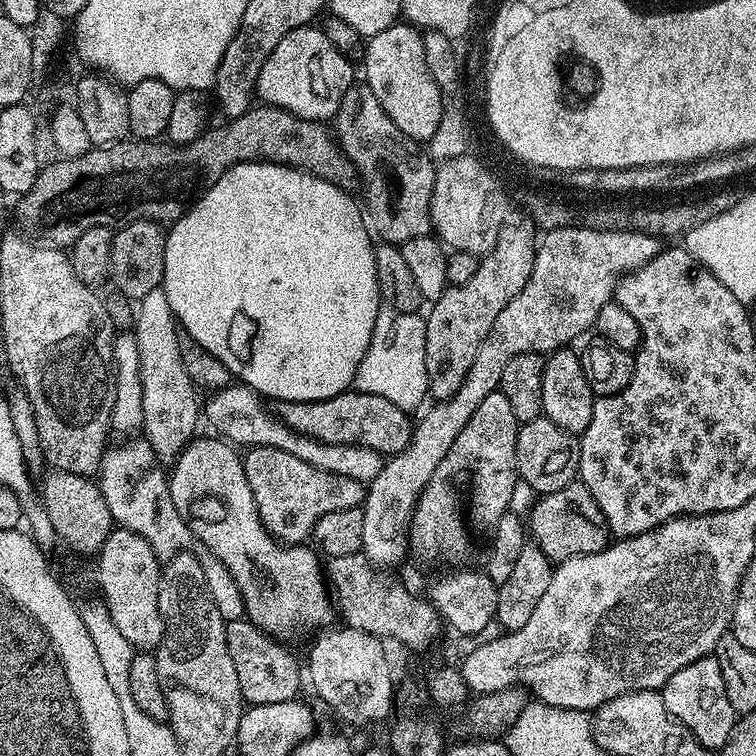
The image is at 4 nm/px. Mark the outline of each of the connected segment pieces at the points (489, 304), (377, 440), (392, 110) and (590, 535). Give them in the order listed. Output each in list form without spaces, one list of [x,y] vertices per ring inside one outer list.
[[[505,227],[491,252],[480,257],[474,278],[470,278],[470,282],[465,284],[445,288],[437,300],[431,301],[429,308],[432,309],[426,312],[424,329],[428,391],[433,401],[450,399],[458,386],[462,386],[470,365],[474,363],[474,354],[478,354],[478,346],[482,346],[486,334],[490,334],[498,314],[502,314],[502,310],[510,306],[522,286],[526,286],[534,270],[538,247],[534,236],[532,240],[533,229],[528,228]]]
[[[355,390],[339,392],[334,398],[325,400],[310,402],[285,400],[279,405],[278,415],[280,421],[298,436],[327,444],[366,446],[385,458],[400,452],[412,441],[414,427],[409,413],[394,406],[394,402],[386,402],[386,398],[378,398],[378,394],[366,394]]]
[[[407,22],[391,24],[382,30],[382,34],[367,37],[363,52],[363,83],[374,90],[374,98],[382,102],[382,110],[390,114],[390,122],[394,122],[394,126],[398,126],[398,130],[409,141],[428,141],[442,122],[442,114],[446,111],[446,96],[430,75],[430,66],[426,66],[421,29]]]
[[[579,482],[567,484],[562,490],[543,493],[527,513],[526,528],[542,554],[553,562],[566,560],[569,556],[594,554],[610,544],[606,518],[588,487]]]

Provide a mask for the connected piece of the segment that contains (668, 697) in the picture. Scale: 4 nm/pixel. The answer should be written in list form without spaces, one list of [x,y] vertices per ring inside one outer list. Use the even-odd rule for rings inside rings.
[[[715,655],[698,658],[698,662],[690,662],[690,666],[682,666],[678,674],[670,674],[670,678],[659,689],[666,710],[682,722],[702,742],[702,746],[719,750],[730,738],[730,730],[734,730],[738,714],[734,706],[730,706],[730,698],[726,698],[726,682],[722,682],[722,670],[718,667]]]

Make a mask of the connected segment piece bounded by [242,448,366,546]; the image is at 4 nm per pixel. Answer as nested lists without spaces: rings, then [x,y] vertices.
[[[248,448],[243,453],[246,482],[254,494],[256,513],[268,535],[287,546],[304,544],[313,535],[322,514],[341,512],[363,505],[365,485],[354,478],[342,478],[342,474],[330,474],[330,470],[318,470],[294,454],[277,448]]]

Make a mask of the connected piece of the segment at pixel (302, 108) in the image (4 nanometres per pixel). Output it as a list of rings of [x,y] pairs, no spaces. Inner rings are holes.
[[[307,26],[291,30],[266,59],[258,74],[255,95],[261,105],[278,108],[300,120],[328,122],[335,117],[346,90],[354,83],[352,64],[332,45],[327,31]]]

